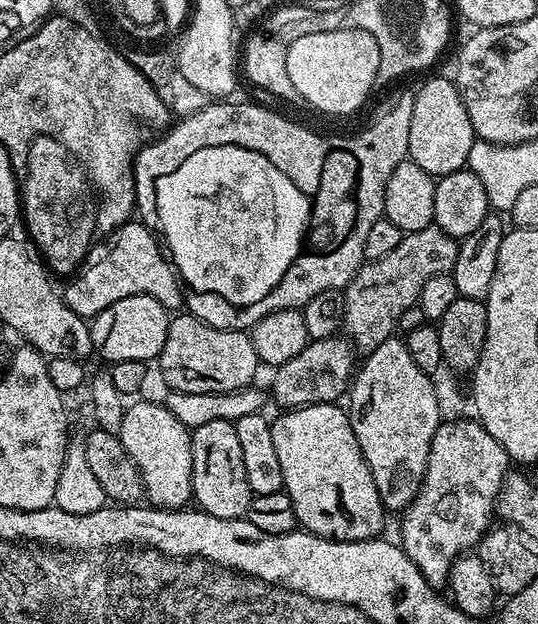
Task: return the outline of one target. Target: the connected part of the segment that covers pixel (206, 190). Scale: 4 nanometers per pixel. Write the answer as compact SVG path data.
M212 145L208 149L196 149L192 157L177 160L162 173L167 175L159 174L155 178L152 202L158 214L157 230L179 280L189 290L191 287L202 295L215 295L234 307L265 304L272 293L276 271L274 249L266 251L266 247L303 250L312 215L304 215L302 192L292 185L288 177L284 177L284 173L270 175L268 179L268 171L276 173L276 167L268 165L268 159L260 152L234 145Z

